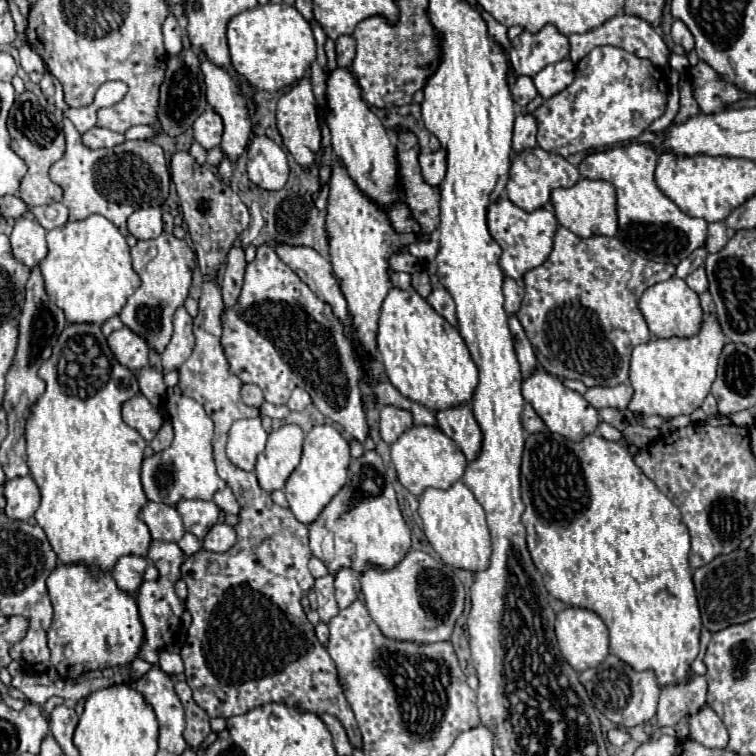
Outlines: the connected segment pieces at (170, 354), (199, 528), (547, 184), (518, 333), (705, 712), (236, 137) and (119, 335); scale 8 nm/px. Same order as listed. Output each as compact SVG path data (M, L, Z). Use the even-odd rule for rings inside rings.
M183 306L177 308L175 318L173 318L173 326L175 326L175 330L173 330L171 342L167 344L167 348L161 354L161 358L163 358L163 372L179 368L191 356L193 344L195 344L193 318L189 316L189 312Z
M181 500L175 506L183 518L185 530L195 534L199 540L219 522L219 506L215 502L205 500Z
M533 148L531 154L539 160L539 166L537 168L527 166L527 162L525 162L527 152L521 152L519 156L513 158L511 174L509 174L509 182L507 182L507 198L515 206L523 208L525 212L535 212L539 208L545 208L551 202L551 192L553 190L571 188L579 180L579 170L575 166L571 166L565 158L559 158L559 154L547 154L545 150L539 150L539 148Z
M515 316L509 318L509 328L511 328L513 340L515 340L515 352L517 352L517 360L521 364L521 374L523 374L523 378L529 378L537 370L535 350L533 350L531 342L527 340L523 326L519 324L519 320Z
M709 706L689 718L689 738L703 744L705 748L727 748L729 744L727 728Z
M199 52L199 60L201 60L201 70L203 70L203 74L205 74L207 102L209 102L209 106L213 106L213 110L223 118L223 124L225 124L221 148L223 148L223 152L225 152L227 158L237 160L237 158L241 156L241 152L245 150L247 140L249 140L249 134L251 134L251 120L247 118L247 110L245 110L245 102L247 102L247 100L245 100L243 94L239 92L237 80L233 80L225 70L213 66L201 52Z
M123 326L121 330L115 330L109 338L107 338L115 358L127 366L129 370L139 370L143 366L149 364L149 344L147 340L143 340L139 334L135 334L131 328Z

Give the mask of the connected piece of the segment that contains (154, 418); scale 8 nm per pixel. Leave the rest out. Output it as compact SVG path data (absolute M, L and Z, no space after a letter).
M141 392L123 404L123 420L135 428L147 442L155 438L163 426L163 412L155 408Z

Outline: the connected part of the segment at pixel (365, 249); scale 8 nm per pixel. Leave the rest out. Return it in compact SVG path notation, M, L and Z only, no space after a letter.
M337 162L331 170L329 182L329 204L327 204L327 234L333 258L333 270L341 278L341 290L347 298L353 322L355 322L355 342L363 346L363 350L377 352L375 334L381 304L391 288L389 282L389 266L387 258L399 250L399 246L407 246L417 238L413 234L397 234L383 210L379 210L367 196L363 196L353 180L347 176L343 166Z

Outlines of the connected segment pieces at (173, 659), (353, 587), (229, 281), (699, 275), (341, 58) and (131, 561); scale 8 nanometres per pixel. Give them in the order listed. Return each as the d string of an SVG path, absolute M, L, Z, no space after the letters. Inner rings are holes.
M166 650L159 652L159 665L169 675L184 673L184 664L180 654L168 653Z
M339 570L339 574L335 576L335 598L339 608L347 608L349 604L353 604L359 598L361 592L361 584L359 584L359 576L353 570Z
M231 248L227 254L227 262L225 262L225 272L223 272L223 302L227 308L235 306L241 294L241 286L243 286L243 276L245 276L245 254L241 248Z
M699 266L695 272L691 272L687 278L685 278L687 286L691 290L695 290L697 294L703 294L707 290L707 276L705 276L705 268Z
M341 36L337 38L337 66L349 68L355 58L355 40L353 36Z
M121 556L113 568L113 578L117 586L129 594L135 594L143 582L143 572L147 568L147 558L143 556Z

